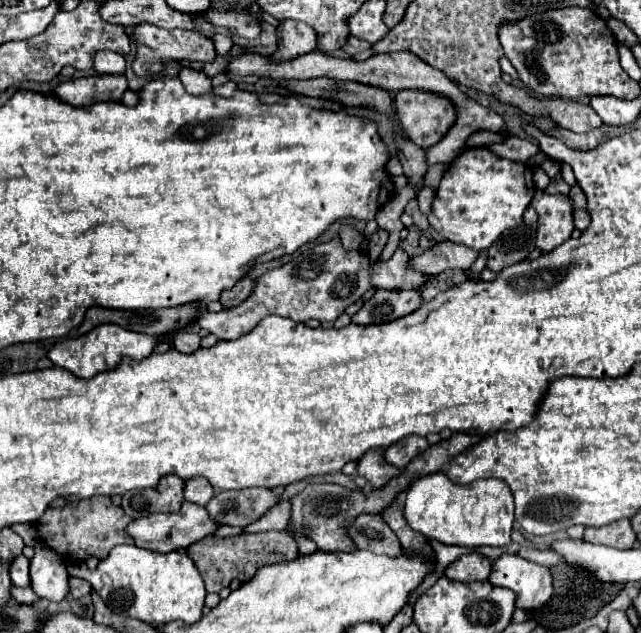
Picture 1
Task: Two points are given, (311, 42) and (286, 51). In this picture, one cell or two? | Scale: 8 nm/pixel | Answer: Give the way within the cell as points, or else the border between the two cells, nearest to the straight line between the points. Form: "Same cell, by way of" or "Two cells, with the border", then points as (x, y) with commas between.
Same cell, by way of (298, 42)

